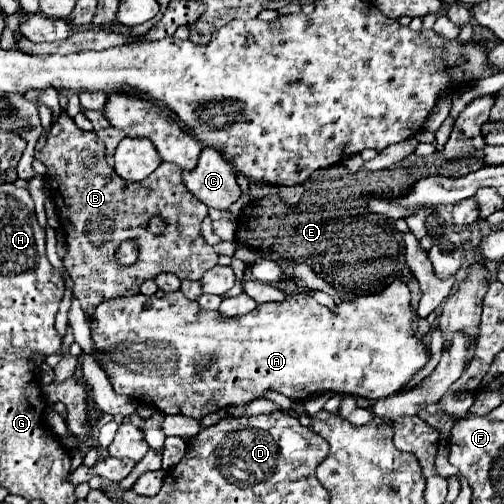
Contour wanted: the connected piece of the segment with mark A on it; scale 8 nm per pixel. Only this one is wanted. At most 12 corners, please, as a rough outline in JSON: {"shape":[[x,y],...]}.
{"shape":[[409,286],[225,318],[101,302],[117,394],[201,420],[265,390],[379,400],[431,358]]}

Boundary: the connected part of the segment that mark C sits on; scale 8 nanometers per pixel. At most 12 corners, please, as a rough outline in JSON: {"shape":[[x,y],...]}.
{"shape":[[203,148],[183,172],[189,192],[207,208],[227,210],[241,196],[233,166]]}

